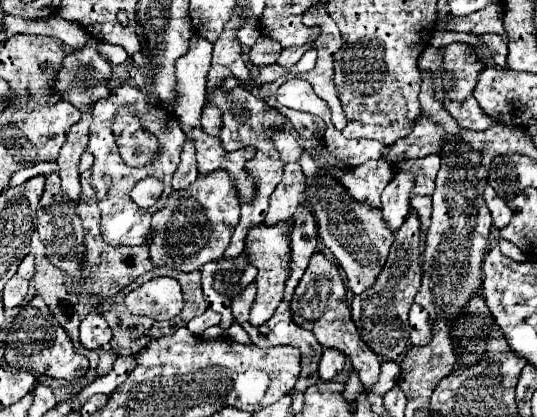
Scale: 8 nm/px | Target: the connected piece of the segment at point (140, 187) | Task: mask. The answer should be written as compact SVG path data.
M146 178L134 186L132 200L140 204L142 208L150 208L158 200L160 194L162 194L162 182L156 178Z

